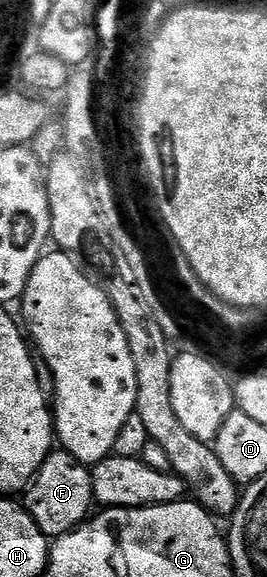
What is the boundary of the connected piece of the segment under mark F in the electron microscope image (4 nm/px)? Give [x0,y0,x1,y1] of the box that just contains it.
[24,448,95,540]

